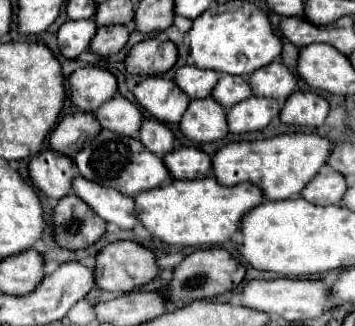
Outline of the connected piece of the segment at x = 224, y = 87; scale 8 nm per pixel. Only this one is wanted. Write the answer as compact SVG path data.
M221 75L217 85L211 91L211 97L217 99L217 103L221 107L229 109L235 103L251 97L251 91L249 91L249 85L247 85L245 77L239 77L239 75Z

